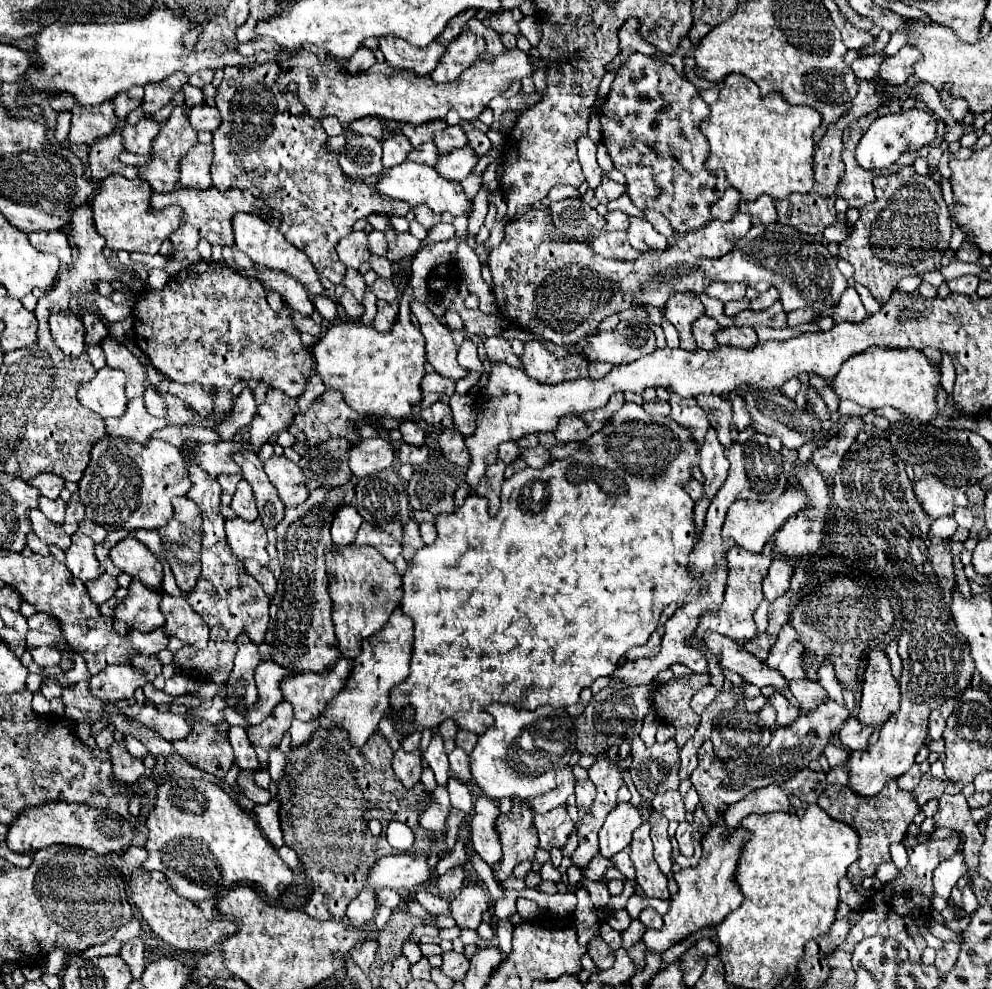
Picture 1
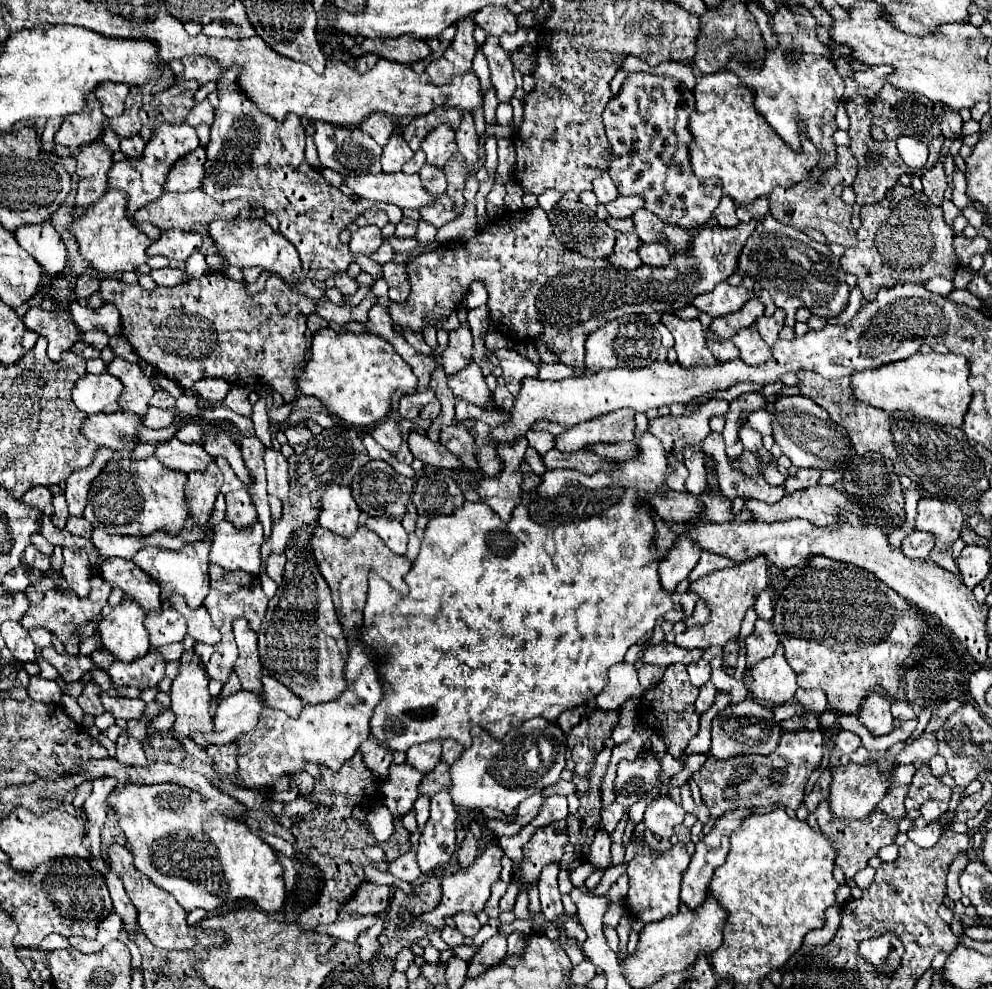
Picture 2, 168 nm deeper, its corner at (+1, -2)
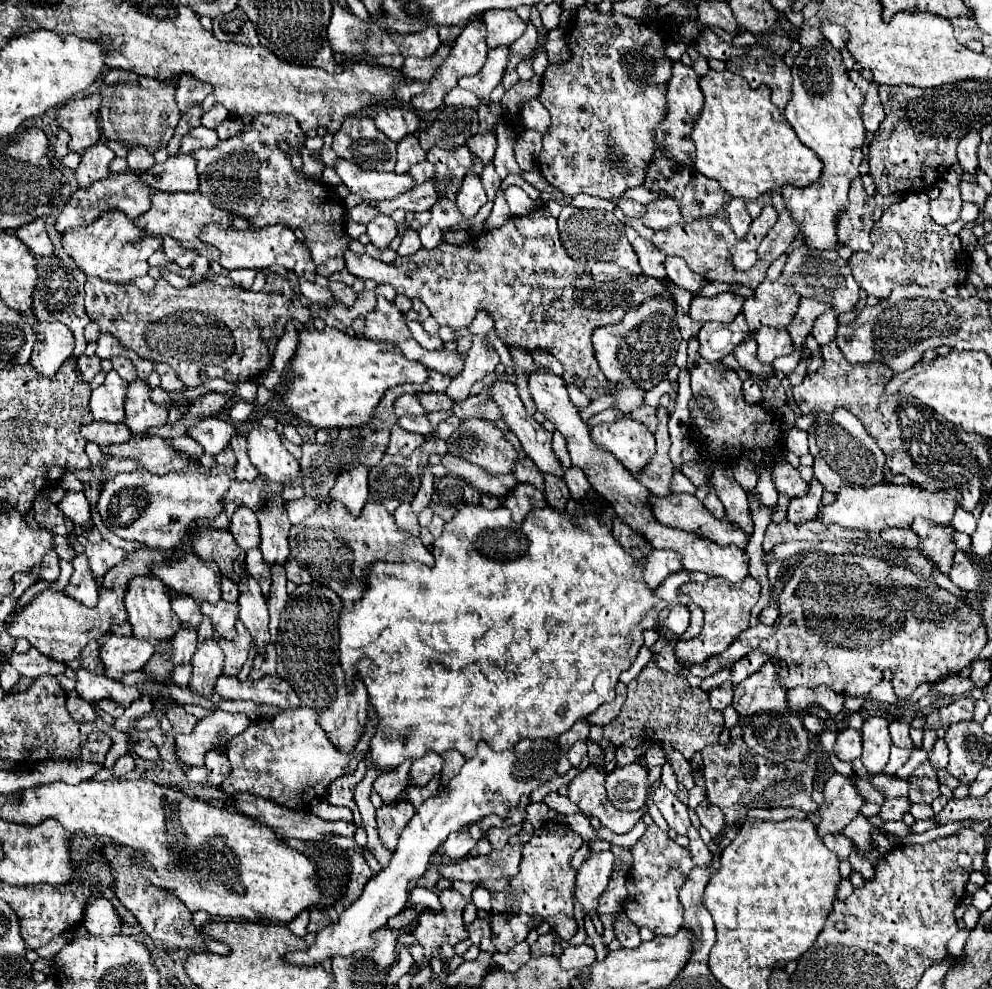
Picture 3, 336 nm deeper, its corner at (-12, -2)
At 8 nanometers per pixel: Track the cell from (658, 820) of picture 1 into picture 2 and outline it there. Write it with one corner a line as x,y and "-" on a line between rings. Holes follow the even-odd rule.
668,796
654,798
646,812
644,812
644,824
652,832
660,832
662,838
668,838
672,834
672,828
684,820
684,810
680,804
672,802

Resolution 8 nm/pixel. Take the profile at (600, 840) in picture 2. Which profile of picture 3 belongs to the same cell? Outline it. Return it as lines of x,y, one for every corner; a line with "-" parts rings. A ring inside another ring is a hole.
599,852
599,854
591,854
579,868
577,872
577,884
579,890
575,888
575,896
579,898
579,902
583,904
583,910
587,916
595,914
597,908
597,900
599,896
605,892
611,874
613,874
613,866
615,866
615,856
611,852

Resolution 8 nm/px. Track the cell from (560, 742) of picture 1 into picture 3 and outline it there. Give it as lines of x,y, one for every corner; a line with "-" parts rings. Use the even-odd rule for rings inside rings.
525,738
511,752
495,752
491,746
487,746
487,742
479,742
477,754
463,764
461,772
449,782
449,786
445,786
445,790
439,790
417,810
417,814
401,832
391,862
367,882
359,900
345,908
335,924
329,924
325,930
317,932
317,940
305,952
289,952
285,960
297,966
311,966
321,964
323,960
333,956
351,956
359,948
369,948
369,934
383,928
391,916
399,914
405,908
405,902
409,898
407,884
411,878
421,878
425,874
431,852
435,852
451,832
457,832
461,826
473,824
487,814
507,818
507,814
519,806
521,796
529,796
533,790
537,790
557,774
561,754
563,750
557,750
557,742
545,738

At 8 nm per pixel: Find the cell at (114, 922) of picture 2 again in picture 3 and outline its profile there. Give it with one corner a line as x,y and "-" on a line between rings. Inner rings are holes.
99,896
97,900
89,902
85,908
85,918
83,926
89,930
93,936
117,936
121,934
121,914
115,906
115,898
105,898

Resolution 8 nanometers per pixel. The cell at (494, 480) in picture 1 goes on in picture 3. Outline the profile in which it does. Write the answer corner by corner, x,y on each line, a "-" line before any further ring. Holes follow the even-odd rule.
517,484
503,500
503,506
511,510
513,520
519,524
529,510
545,506
545,496
533,484

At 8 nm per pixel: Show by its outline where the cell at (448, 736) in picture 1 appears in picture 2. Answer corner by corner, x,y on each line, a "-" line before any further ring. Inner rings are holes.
422,742
412,746
406,752
406,764
410,764
422,774
430,772
440,762
440,746
442,742

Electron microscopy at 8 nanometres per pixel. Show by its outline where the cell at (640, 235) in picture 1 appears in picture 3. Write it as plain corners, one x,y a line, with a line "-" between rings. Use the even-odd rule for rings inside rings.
669,256
669,258
665,260
665,270
667,270
667,278
669,278
675,286
685,288
685,290
689,290
689,292
699,290
701,284
703,284
703,280
705,280
705,278
701,278
701,274
693,274
693,270
689,270
689,266
685,264
683,258
673,258
673,256

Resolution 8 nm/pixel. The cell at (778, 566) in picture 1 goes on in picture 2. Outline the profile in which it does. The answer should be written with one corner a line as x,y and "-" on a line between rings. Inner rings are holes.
766,590
766,592
762,592
758,596
754,608
758,612
758,618
762,618
762,620
770,620
772,618
772,614
774,614
774,600
772,600
770,590

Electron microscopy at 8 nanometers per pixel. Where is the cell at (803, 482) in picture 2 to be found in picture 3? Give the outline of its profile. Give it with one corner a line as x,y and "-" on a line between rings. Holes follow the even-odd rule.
815,478
809,482
809,490
807,494
803,494
801,498
793,498
787,510
787,518
795,524
805,522
805,520
813,520
821,502
821,494
823,494
823,486
821,482
815,482

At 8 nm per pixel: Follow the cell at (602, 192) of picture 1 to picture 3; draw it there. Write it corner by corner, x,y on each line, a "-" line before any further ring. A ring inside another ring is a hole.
661,198
655,202
649,202
647,212
643,214
643,224
659,230
659,228
667,228
671,224
679,224
681,222
681,214
679,214
679,204
673,202
671,198

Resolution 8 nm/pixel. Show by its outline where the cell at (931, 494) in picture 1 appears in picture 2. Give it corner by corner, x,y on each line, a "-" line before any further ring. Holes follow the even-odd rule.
920,498
914,528
934,534
936,544
930,550
930,560
936,562
940,568
958,575
960,571
952,558
952,544
956,538
960,538
962,522
964,514
958,504
938,498

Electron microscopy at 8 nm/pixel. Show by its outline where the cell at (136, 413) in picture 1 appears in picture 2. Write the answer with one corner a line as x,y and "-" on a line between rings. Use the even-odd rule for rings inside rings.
114,412
114,414
92,414
84,420
80,432
96,442
98,446
108,446
112,450
124,448
122,436
136,440
136,432
142,426
142,418
136,418
132,412

